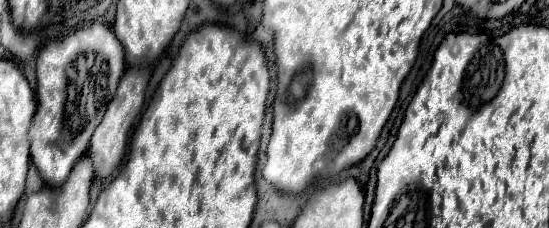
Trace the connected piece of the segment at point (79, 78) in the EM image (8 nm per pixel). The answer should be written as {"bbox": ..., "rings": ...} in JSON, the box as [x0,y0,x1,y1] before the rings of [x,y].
{"bbox":[29,23,125,187],"rings":[[[93,23],[89,27],[81,27],[75,33],[67,35],[65,39],[49,41],[37,55],[35,73],[37,73],[37,113],[33,119],[33,127],[29,131],[31,137],[31,161],[35,163],[41,179],[47,185],[59,187],[69,177],[75,161],[87,151],[89,139],[99,125],[109,101],[115,95],[119,77],[125,71],[125,57],[123,47],[113,35],[113,31],[105,23]]]}

